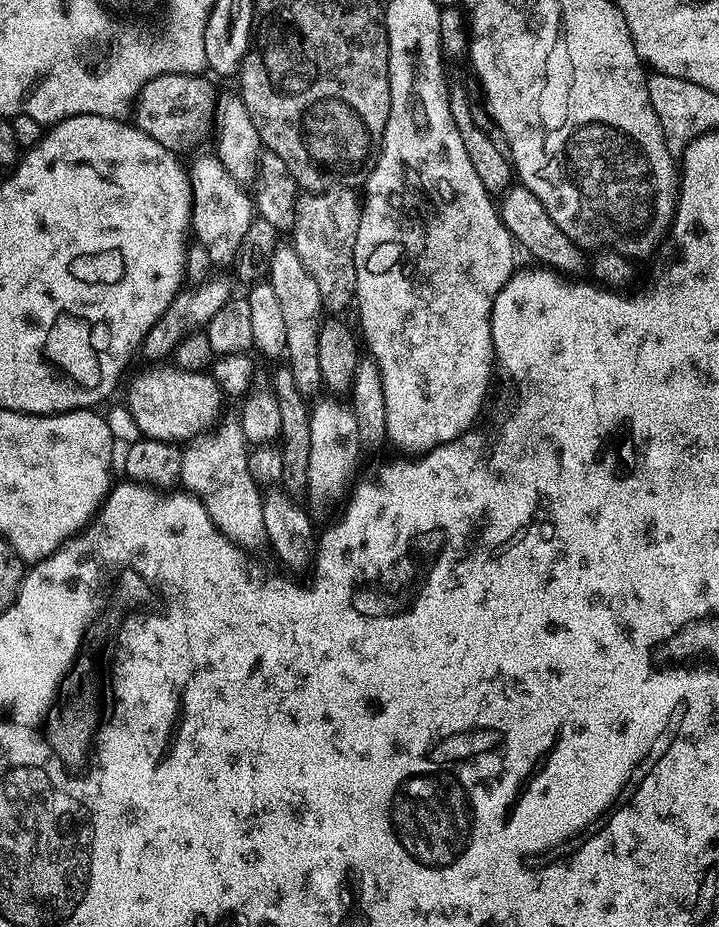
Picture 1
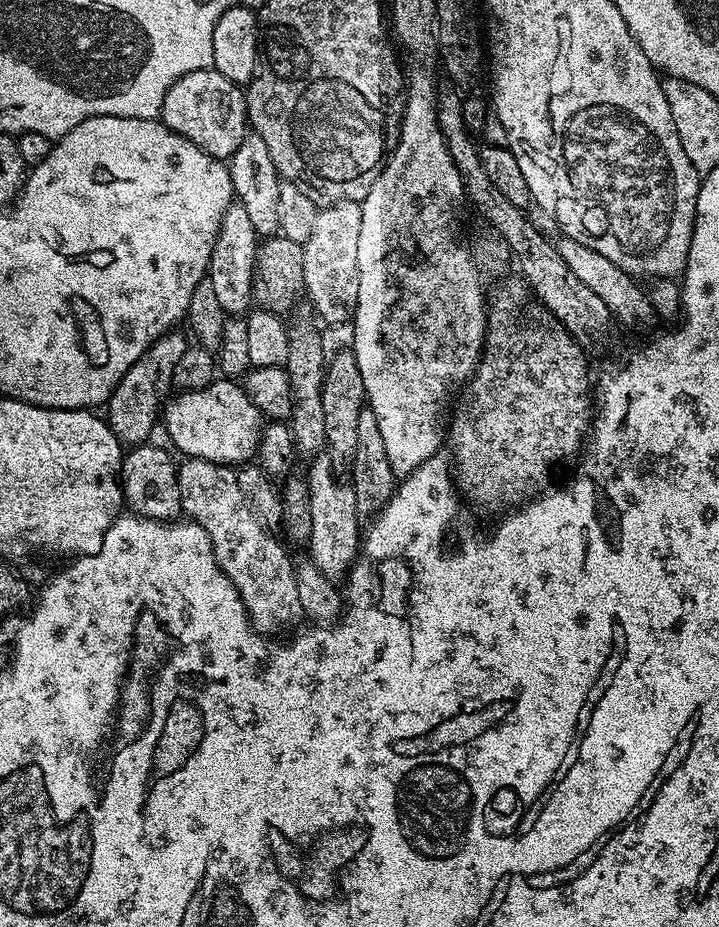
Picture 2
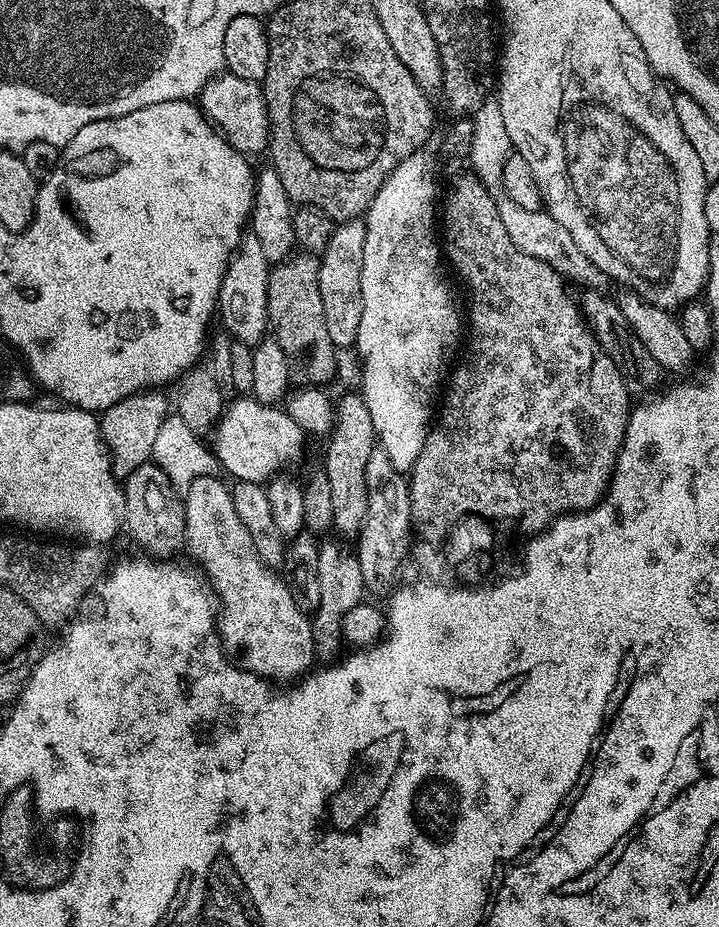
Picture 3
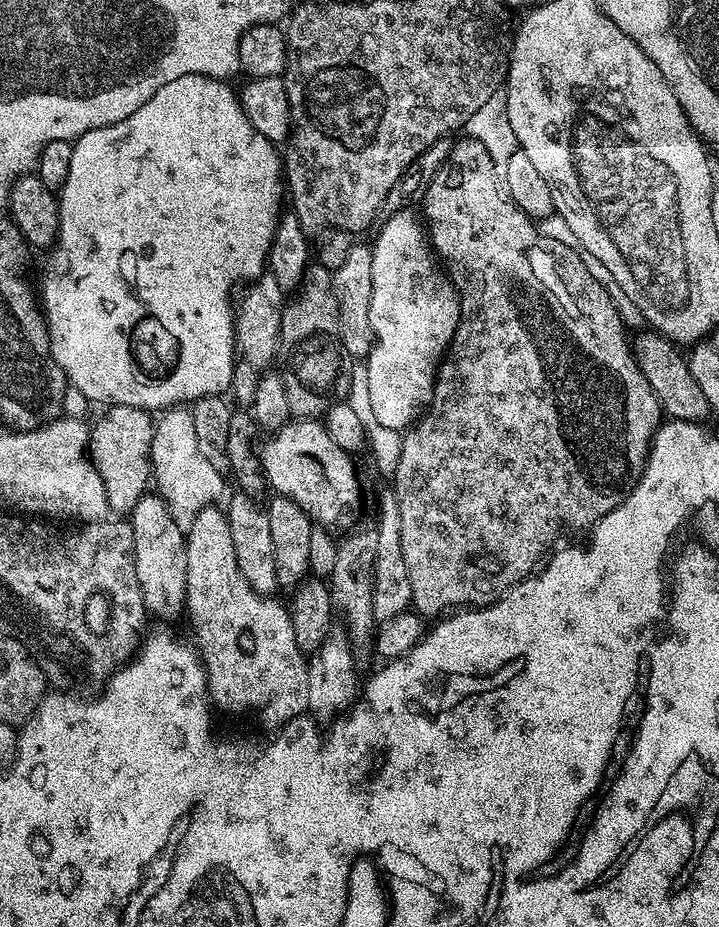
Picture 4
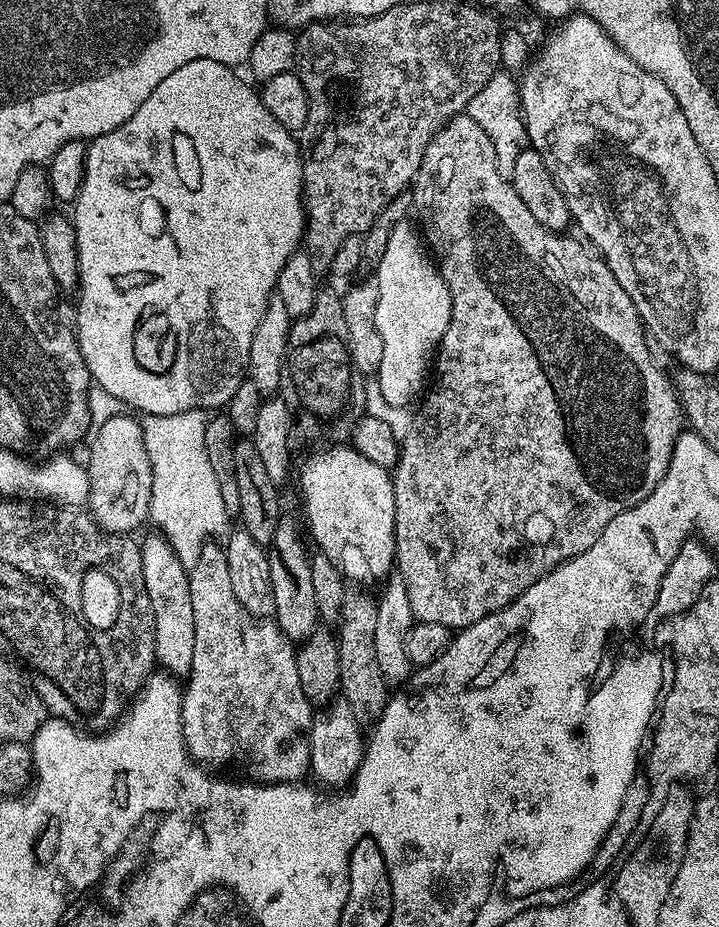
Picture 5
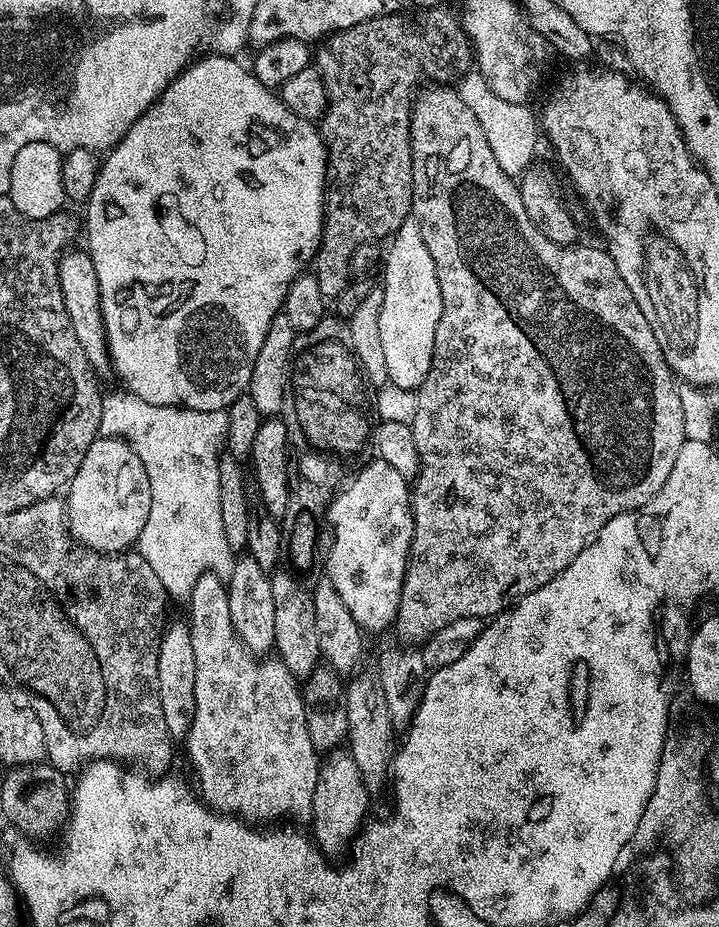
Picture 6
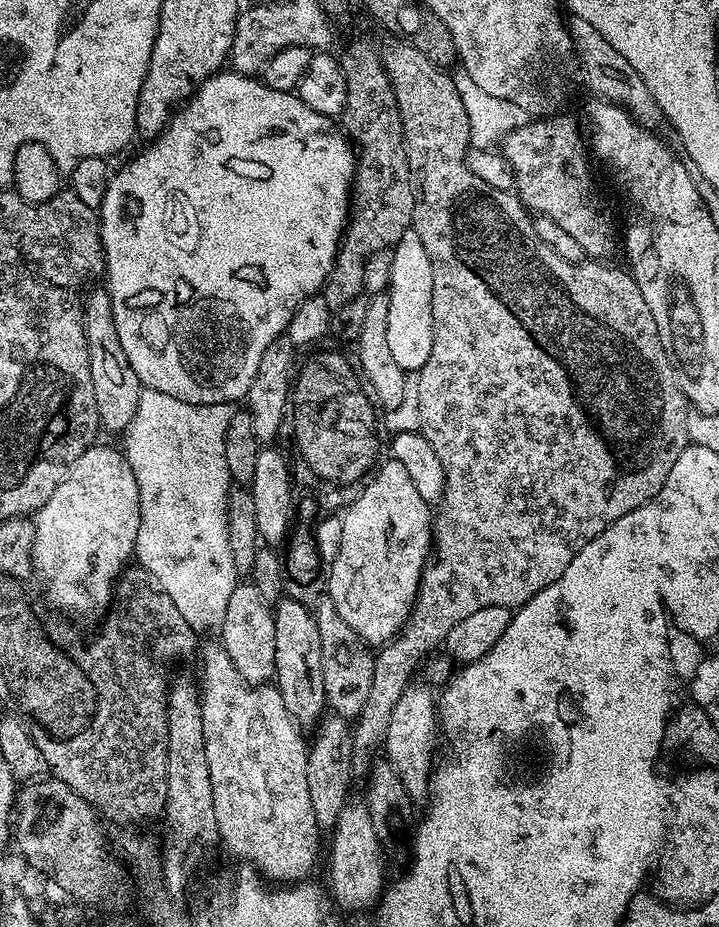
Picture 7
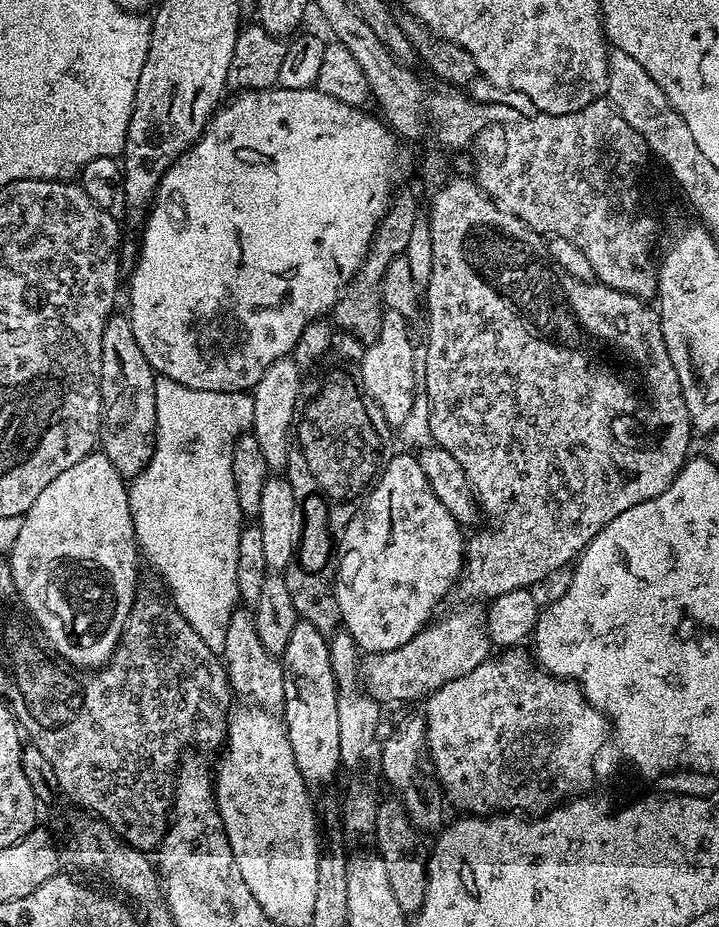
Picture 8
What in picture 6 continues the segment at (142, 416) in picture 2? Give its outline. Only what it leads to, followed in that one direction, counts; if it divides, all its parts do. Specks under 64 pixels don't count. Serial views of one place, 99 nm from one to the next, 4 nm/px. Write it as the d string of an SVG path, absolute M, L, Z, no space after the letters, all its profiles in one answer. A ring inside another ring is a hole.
M100 436L86 450L72 483L67 485L66 527L77 545L94 552L123 552L131 549L142 534L142 526L150 518L150 478L146 478L146 466L127 440L118 436Z

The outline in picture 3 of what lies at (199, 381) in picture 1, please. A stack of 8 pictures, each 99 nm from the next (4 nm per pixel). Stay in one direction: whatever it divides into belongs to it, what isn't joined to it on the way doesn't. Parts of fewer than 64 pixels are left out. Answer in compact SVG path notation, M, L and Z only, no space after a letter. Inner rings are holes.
M236 398L220 414L220 420L210 433L210 449L217 465L232 475L233 481L245 480L264 484L281 470L300 460L304 452L306 433L287 410L271 404L259 404L254 398Z

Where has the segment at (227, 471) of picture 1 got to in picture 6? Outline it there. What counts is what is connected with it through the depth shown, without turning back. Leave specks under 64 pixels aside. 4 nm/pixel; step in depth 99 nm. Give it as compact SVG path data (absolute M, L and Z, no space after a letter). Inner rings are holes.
M212 572L202 574L198 582L194 582L194 590L186 601L188 617L186 623L190 630L190 638L194 642L194 714L192 725L186 737L188 744L188 758L192 768L196 771L196 780L200 783L199 795L208 807L226 816L235 816L245 822L264 822L260 820L280 820L289 816L292 820L307 821L312 814L312 799L314 798L315 784L318 782L319 770L322 763L316 748L310 742L310 730L306 730L306 710L301 685L297 677L293 676L287 666L278 658L261 658L248 651L246 645L238 638L234 630L234 622L230 622L230 602L225 581Z

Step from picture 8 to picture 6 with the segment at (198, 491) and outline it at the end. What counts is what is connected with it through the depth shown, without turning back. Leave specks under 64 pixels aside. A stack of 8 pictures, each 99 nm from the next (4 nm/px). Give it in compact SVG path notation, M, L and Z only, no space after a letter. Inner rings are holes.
M120 392L104 396L100 436L118 436L127 440L138 458L142 458L146 478L150 478L150 518L146 526L142 526L138 550L142 558L150 562L154 574L158 574L158 582L162 582L169 597L173 601L184 602L202 574L212 572L226 578L232 572L234 553L226 542L226 534L222 530L222 509L218 507L218 462L226 448L228 414L218 410L154 406L133 392Z

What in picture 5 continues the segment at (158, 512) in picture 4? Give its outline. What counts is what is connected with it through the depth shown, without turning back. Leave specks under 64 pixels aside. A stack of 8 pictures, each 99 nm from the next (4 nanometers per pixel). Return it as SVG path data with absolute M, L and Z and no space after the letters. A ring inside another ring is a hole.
M153 534L139 541L142 554L142 578L154 610L154 646L157 665L173 678L186 678L194 662L194 606L190 602L189 569L174 554L164 536Z

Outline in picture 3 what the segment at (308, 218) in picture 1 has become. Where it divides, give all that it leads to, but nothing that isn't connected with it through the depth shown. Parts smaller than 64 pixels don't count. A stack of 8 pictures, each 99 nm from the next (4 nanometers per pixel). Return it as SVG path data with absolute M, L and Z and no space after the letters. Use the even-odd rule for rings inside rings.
M363 219L346 220L337 223L330 234L330 242L326 246L326 250L319 257L320 269L318 270L318 290L322 290L322 314L326 318L326 331L330 334L330 342L335 344L337 349L351 349L356 342L358 334L358 322L362 322L362 250L366 250L366 226Z

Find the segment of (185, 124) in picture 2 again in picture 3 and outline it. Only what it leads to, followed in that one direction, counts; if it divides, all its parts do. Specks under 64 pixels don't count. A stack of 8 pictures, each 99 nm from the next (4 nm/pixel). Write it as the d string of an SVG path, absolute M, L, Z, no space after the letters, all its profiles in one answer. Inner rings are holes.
M231 74L218 75L198 93L198 104L232 148L253 154L269 147L272 123L268 117L264 89L257 81Z

